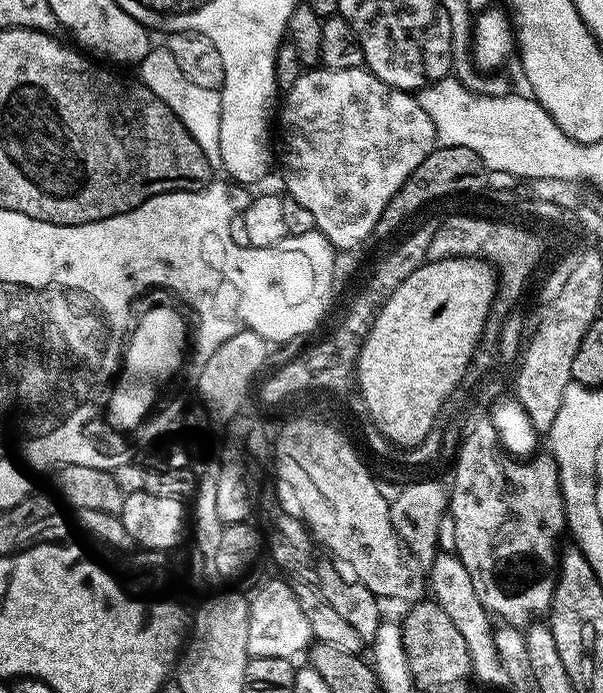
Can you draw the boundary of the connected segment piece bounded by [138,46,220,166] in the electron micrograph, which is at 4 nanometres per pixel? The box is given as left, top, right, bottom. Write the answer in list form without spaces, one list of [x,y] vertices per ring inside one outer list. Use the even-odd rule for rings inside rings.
[[[166,46],[149,47],[146,58],[138,65],[138,79],[140,83],[146,85],[180,121],[182,126],[202,146],[202,154],[212,165],[220,164],[220,147],[218,146],[218,130],[220,129],[220,93],[214,90],[206,90],[203,86],[198,86],[195,82],[190,82],[182,70],[178,70],[178,62],[174,62],[174,54]]]

